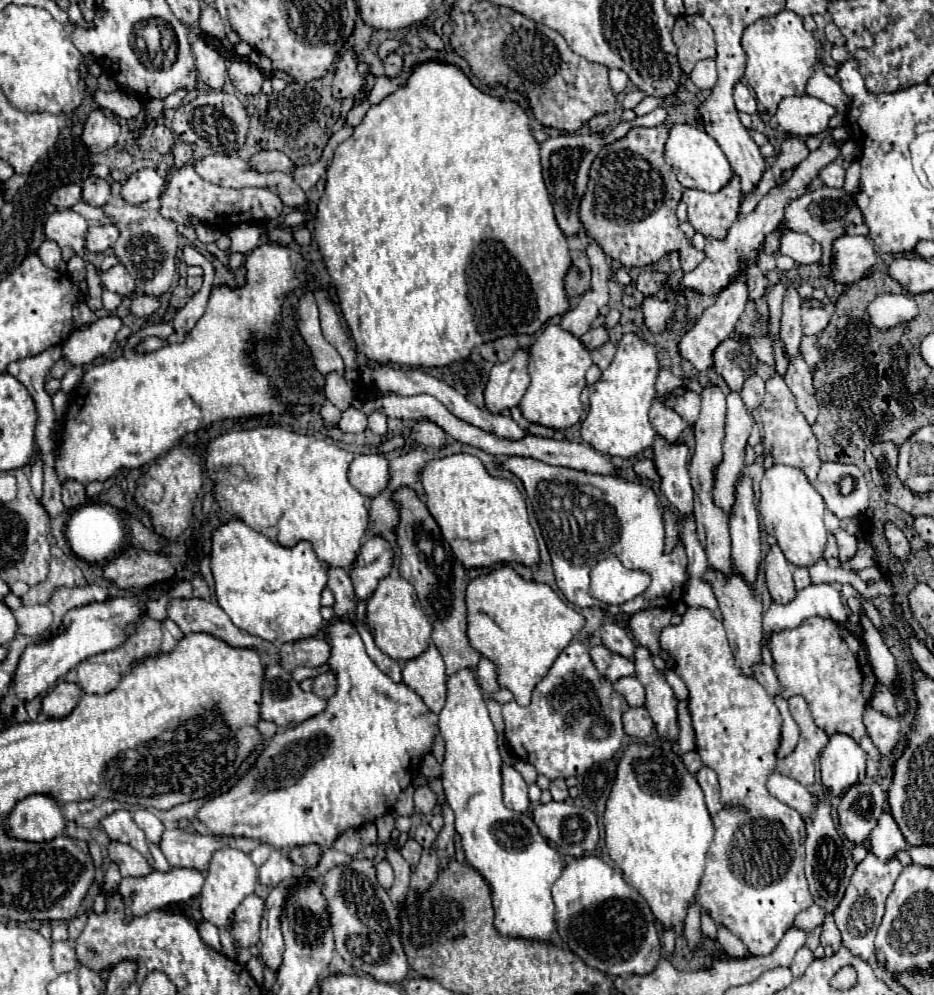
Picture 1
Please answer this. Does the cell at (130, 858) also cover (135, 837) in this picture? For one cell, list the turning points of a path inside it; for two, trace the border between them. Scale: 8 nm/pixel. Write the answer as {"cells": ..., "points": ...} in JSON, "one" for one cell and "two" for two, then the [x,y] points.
{"cells":"two","points":[[111,840],[128,843],[145,857],[149,865],[154,866]]}

